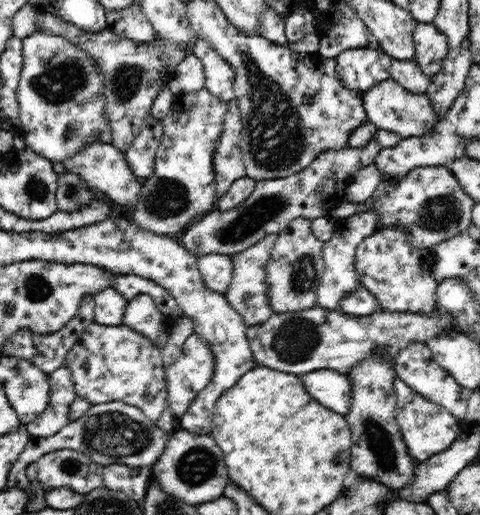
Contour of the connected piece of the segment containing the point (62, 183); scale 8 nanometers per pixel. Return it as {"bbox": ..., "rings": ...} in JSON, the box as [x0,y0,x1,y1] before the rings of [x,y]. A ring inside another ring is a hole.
{"bbox":[56,171,98,213],"rings":[[[68,171],[58,174],[56,199],[59,210],[66,213],[78,211],[84,205],[90,205],[98,195],[78,174]]]}

